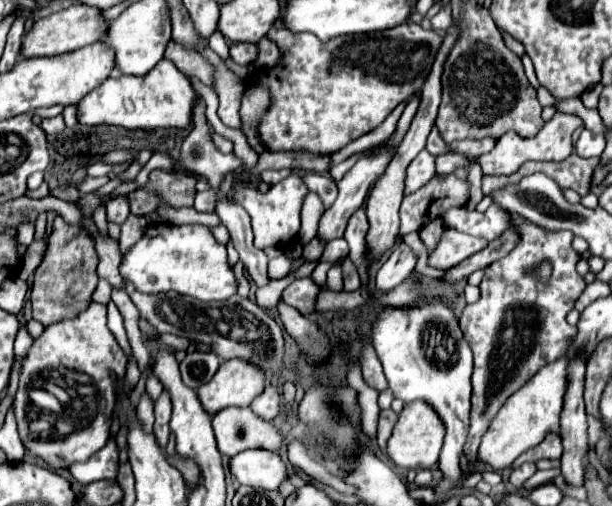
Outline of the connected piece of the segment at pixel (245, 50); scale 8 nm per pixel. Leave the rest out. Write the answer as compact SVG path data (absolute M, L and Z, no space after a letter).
M233 43L229 49L233 61L241 63L241 65L249 65L253 63L255 55L257 55L257 47L253 43Z

